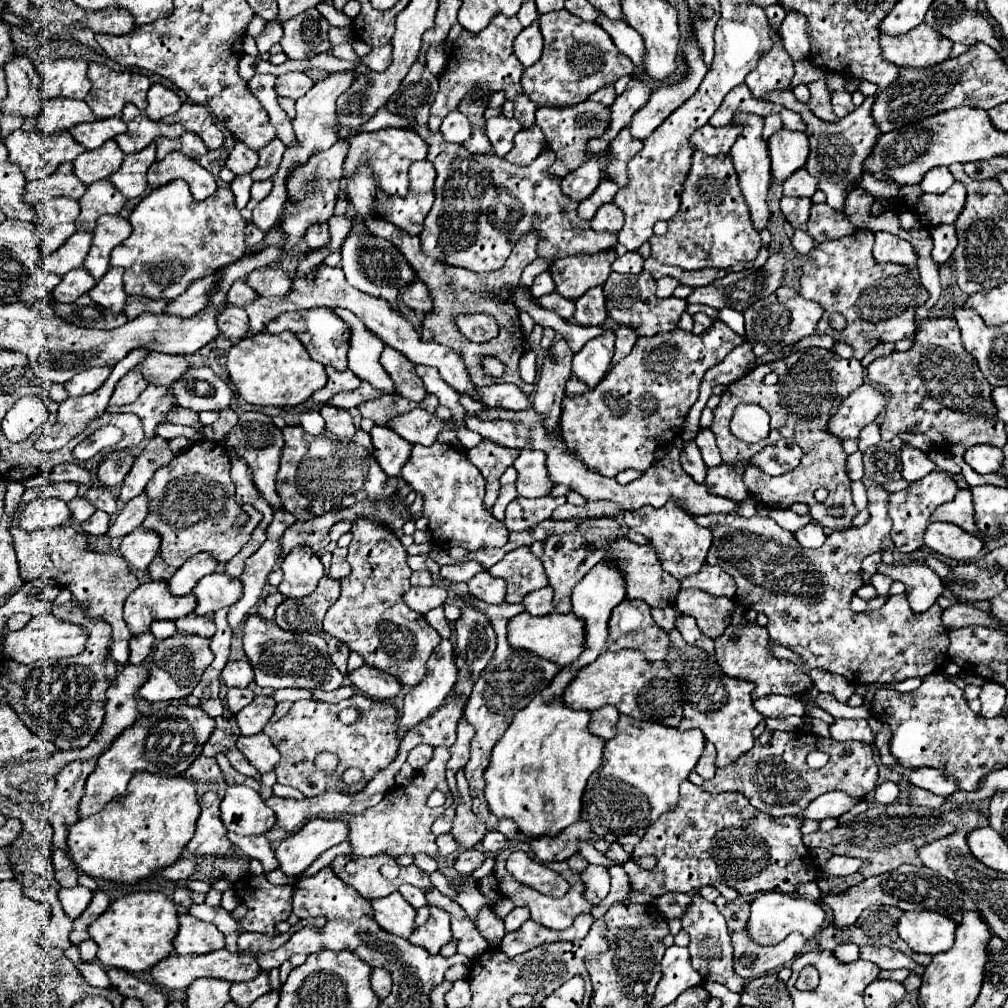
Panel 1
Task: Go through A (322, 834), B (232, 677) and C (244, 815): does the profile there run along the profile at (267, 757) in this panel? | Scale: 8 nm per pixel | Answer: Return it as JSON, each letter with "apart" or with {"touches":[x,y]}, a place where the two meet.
{"A":"apart","B":"apart","C":"apart"}

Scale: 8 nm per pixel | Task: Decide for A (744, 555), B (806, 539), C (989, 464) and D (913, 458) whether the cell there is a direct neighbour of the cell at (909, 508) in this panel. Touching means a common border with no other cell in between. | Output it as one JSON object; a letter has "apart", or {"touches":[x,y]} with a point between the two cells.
{"A":{"touches":[889,515]},"B":"apart","C":"apart","D":{"touches":[923,476]}}

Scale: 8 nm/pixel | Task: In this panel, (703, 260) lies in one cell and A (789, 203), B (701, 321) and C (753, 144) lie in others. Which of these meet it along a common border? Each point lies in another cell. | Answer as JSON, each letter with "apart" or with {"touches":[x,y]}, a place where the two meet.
{"A":"apart","B":"apart","C":{"touches":[742,194]}}

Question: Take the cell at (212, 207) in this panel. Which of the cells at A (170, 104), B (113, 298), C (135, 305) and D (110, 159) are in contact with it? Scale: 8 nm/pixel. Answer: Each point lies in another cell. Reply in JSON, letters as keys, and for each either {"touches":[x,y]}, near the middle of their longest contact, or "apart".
{"A":"apart","B":{"touches":[122,278]},"C":{"touches":[136,295]},"D":"apart"}

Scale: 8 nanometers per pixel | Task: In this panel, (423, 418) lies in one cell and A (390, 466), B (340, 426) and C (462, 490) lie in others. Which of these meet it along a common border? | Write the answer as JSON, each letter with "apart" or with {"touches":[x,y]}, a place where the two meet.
{"A":{"touches":[399,435]},"B":"apart","C":{"touches":[424,444]}}

